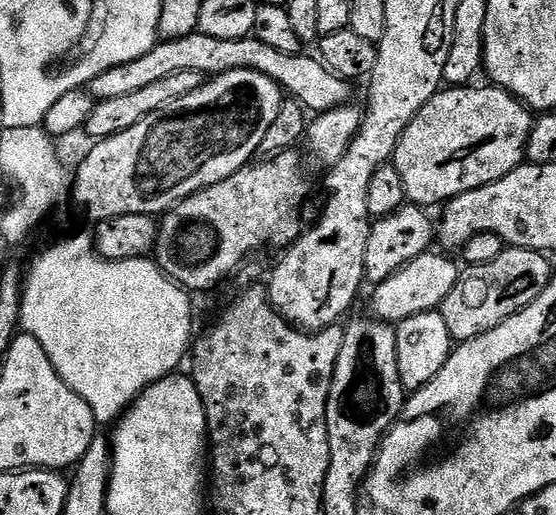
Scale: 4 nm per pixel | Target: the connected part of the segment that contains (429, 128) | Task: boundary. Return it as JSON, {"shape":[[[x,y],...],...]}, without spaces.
{"shape":[[[451,85],[440,89],[409,121],[397,141],[393,166],[405,181],[405,191],[412,204],[431,209],[434,203],[446,204],[461,193],[489,185],[522,167],[527,153],[529,133],[535,119],[530,107],[502,87],[486,85]]]}

